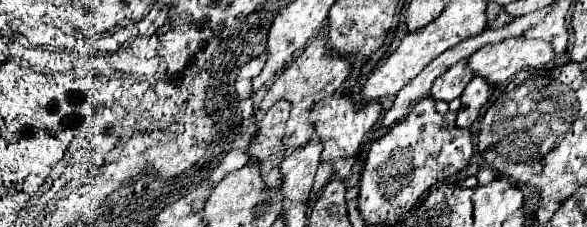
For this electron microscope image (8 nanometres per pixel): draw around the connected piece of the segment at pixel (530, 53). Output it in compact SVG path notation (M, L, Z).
M508 38L498 44L488 44L480 48L476 54L468 58L468 68L474 76L482 76L488 84L498 86L508 82L514 74L526 70L526 68L544 68L554 58L554 50L544 40L530 40L530 38Z

